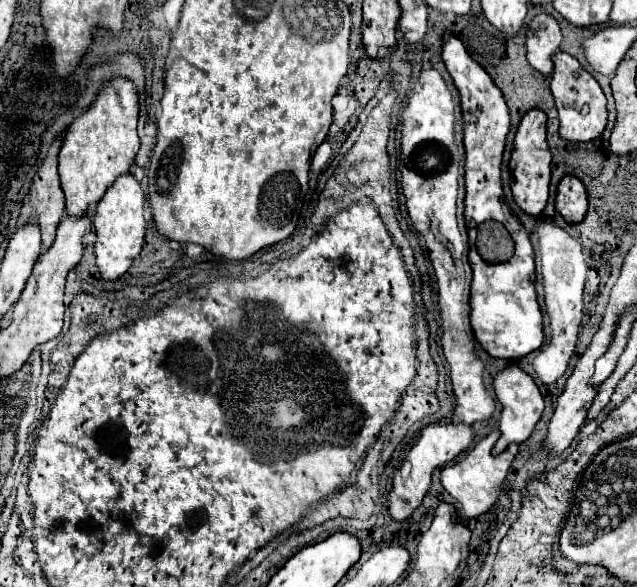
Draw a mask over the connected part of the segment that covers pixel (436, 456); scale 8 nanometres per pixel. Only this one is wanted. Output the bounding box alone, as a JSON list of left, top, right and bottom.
[388,425,474,521]

